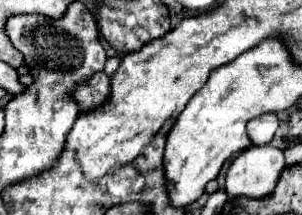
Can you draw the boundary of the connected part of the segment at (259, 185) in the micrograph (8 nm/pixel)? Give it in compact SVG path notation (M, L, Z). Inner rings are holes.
M250 145L232 161L226 173L228 197L266 197L276 187L284 165L286 163L280 149L272 145Z

